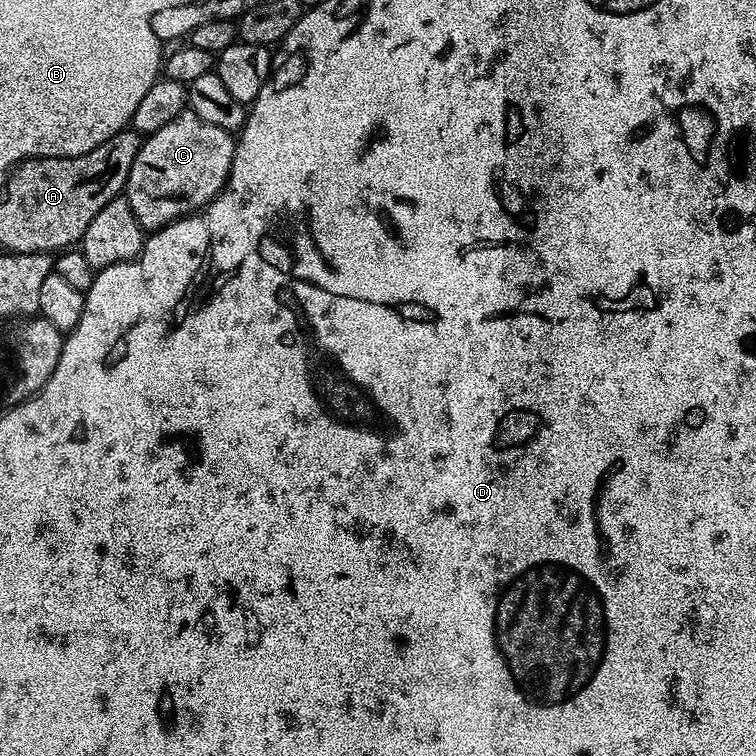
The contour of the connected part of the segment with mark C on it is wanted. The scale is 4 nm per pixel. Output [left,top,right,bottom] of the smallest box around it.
[126,123,236,230]

